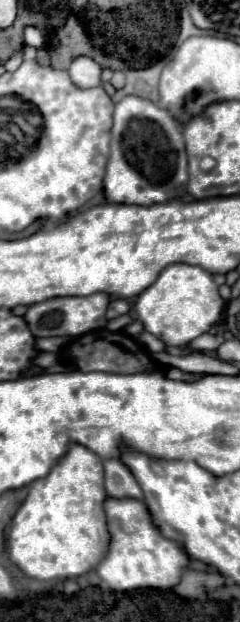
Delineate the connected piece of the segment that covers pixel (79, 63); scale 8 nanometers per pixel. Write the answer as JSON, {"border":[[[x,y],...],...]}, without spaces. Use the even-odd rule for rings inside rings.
{"border":[[[76,57],[68,69],[68,75],[70,79],[82,87],[82,89],[88,89],[88,87],[96,87],[96,85],[102,85],[100,81],[100,71],[102,67],[90,59],[90,57]]]}

